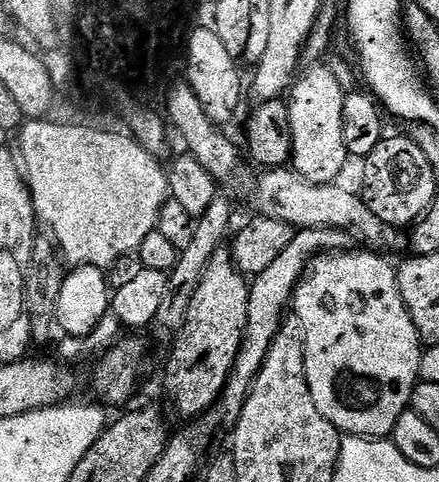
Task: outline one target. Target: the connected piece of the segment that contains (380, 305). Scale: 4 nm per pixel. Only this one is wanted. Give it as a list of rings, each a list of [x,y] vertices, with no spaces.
[[[363,249],[364,251],[352,250],[321,253],[309,263],[308,270],[300,281],[300,286],[296,288],[294,313],[302,321],[306,381],[310,385],[310,397],[314,397],[314,405],[318,405],[318,413],[322,413],[322,417],[326,417],[326,421],[333,423],[344,435],[363,435],[365,439],[382,439],[391,436],[394,425],[398,425],[398,417],[402,417],[402,413],[409,410],[414,389],[417,383],[421,382],[422,344],[418,329],[402,301],[402,293],[398,289],[398,281],[396,280],[396,267],[393,264],[388,264],[383,259],[383,257],[385,258],[383,254],[373,253],[368,249]]]

